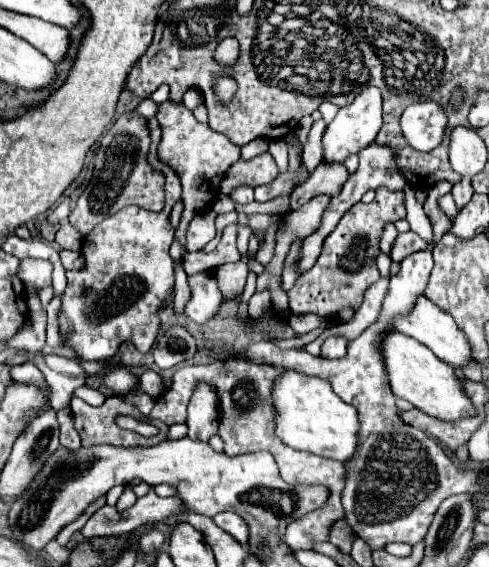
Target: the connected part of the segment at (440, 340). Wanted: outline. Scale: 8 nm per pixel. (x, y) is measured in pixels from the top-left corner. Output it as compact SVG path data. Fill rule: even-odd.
M419 296L407 314L395 316L393 326L395 326L395 330L425 344L429 350L433 350L433 354L437 358L441 358L443 362L447 362L451 366L463 366L471 358L471 348L469 348L469 342L465 340L465 334L457 328L453 318L449 314L445 314L439 306L435 306L427 296Z

